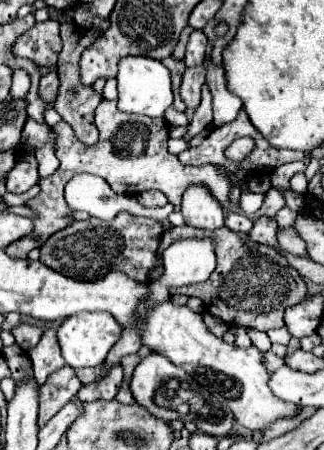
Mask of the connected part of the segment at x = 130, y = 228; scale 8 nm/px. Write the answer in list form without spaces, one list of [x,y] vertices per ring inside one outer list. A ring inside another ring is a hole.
[[[120,212],[114,220],[90,218],[56,232],[42,246],[40,260],[50,264],[50,268],[58,268],[58,272],[66,272],[66,276],[82,276],[82,280],[98,280],[98,276],[106,276],[106,272],[112,270],[126,272],[132,280],[148,280],[148,272],[158,264],[156,250],[162,230],[158,220],[132,216],[128,212]]]

